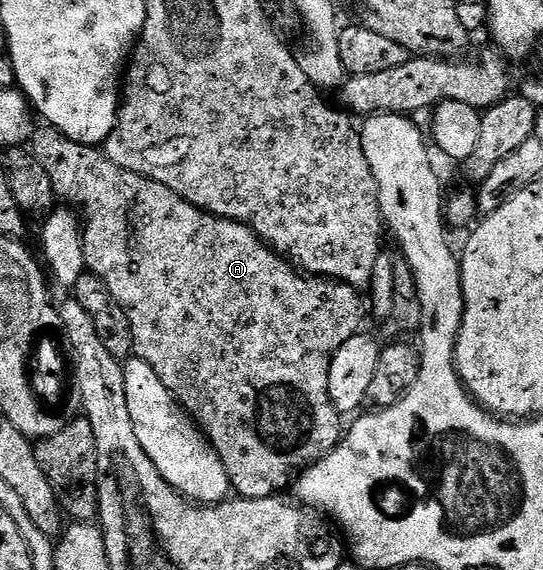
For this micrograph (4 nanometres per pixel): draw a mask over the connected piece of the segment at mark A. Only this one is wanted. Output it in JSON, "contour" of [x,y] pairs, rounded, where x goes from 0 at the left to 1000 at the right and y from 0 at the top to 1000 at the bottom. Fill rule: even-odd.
{"contour":[[[79,219],[74,230],[70,225],[53,246],[53,263],[61,275],[68,275],[68,282],[76,282],[76,289],[83,289],[83,304],[90,304],[90,318],[98,318],[103,344],[149,374],[157,386],[151,400],[160,475],[186,486],[186,493],[201,500],[201,514],[215,521],[223,542],[230,542],[238,570],[245,577],[247,621],[282,640],[282,654],[297,661],[297,675],[311,682],[330,712],[359,737],[366,754],[379,763],[389,786],[407,802],[414,830],[422,830],[427,863],[444,875],[497,875],[527,863],[521,860],[538,853],[545,828],[597,805],[635,761],[635,742],[624,737],[630,735],[628,723],[606,696],[606,647],[610,628],[621,619],[621,612],[628,612],[628,605],[635,605],[643,591],[663,586],[669,546],[672,553],[670,519],[667,525],[661,519],[667,516],[656,505],[641,496],[628,496],[622,489],[567,486],[486,426],[464,398],[363,367],[354,356],[319,339],[319,332],[260,311],[238,296],[223,296],[223,289],[208,289],[208,282],[201,282],[201,275],[180,256],[166,258],[123,244],[103,223]]]}

